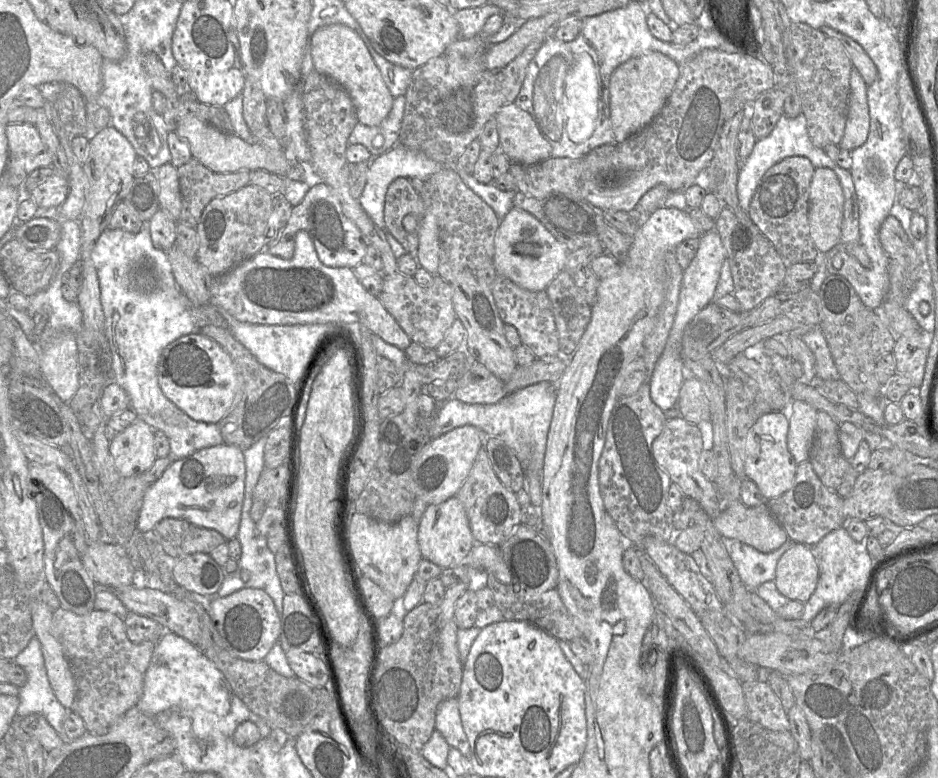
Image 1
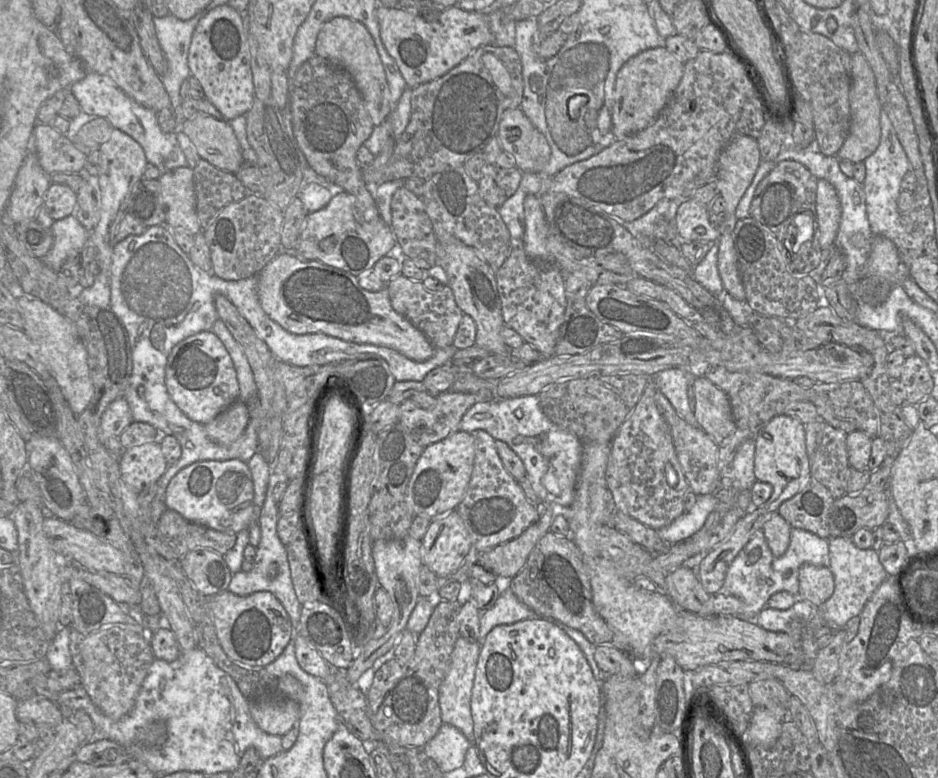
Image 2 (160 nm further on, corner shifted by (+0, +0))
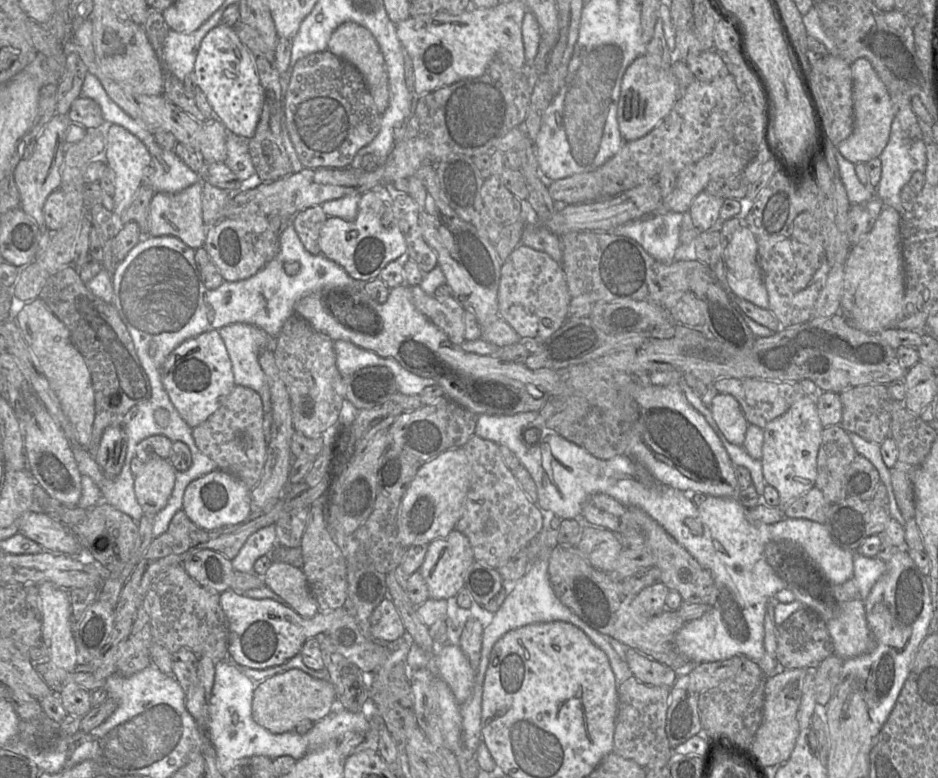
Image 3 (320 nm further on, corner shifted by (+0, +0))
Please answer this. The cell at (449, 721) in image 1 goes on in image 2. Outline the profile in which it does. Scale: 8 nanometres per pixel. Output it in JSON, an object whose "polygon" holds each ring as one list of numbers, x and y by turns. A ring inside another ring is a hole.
{"polygon":[[459,636,454,645,449,669,439,688,439,706,442,722,459,729,471,745,474,745,474,731,470,702,480,649,479,642,470,642]]}

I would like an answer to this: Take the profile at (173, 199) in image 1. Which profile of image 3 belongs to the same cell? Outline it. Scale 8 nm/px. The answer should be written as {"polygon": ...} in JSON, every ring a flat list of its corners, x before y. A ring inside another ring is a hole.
{"polygon":[[200,180,178,193,156,192,150,203,149,236,175,236,193,249,203,247,207,237,202,211,203,184]]}

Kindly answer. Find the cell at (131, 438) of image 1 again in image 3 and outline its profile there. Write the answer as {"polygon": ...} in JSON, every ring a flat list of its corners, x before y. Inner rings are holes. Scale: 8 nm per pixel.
{"polygon":[[167,459,143,464,133,483,135,498,143,514,155,517,166,506,174,487,175,473]]}

